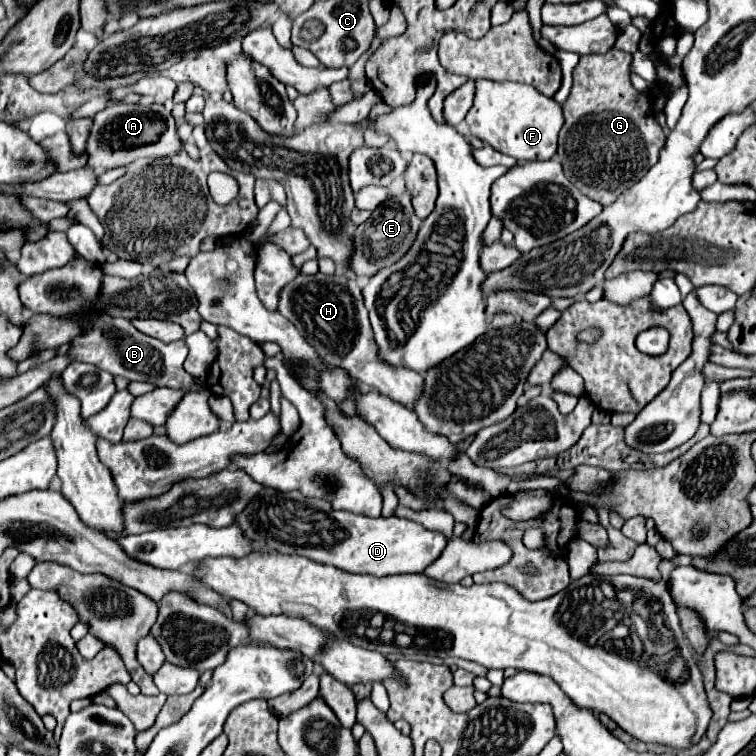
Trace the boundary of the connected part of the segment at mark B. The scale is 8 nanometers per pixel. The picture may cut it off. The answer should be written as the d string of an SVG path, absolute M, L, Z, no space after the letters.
M95 316L95 320L89 320L89 332L75 338L73 348L67 356L79 362L95 364L113 376L125 376L129 380L143 380L157 386L167 388L184 389L187 391L201 392L207 386L199 386L195 377L188 374L183 367L183 360L187 358L187 346L185 340L163 344L147 334L141 334L129 320L125 318L111 318L111 316Z

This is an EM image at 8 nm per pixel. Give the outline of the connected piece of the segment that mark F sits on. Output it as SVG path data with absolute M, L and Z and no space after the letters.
M477 80L475 104L467 114L471 134L493 146L497 152L521 160L549 160L557 150L557 136L563 126L561 106L527 84Z

